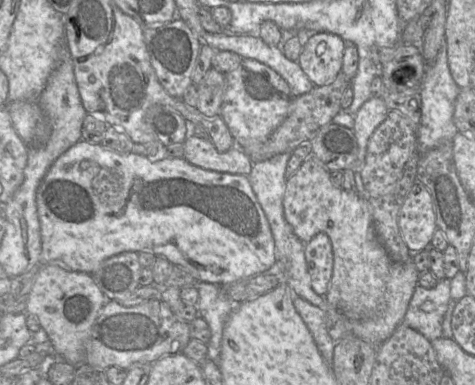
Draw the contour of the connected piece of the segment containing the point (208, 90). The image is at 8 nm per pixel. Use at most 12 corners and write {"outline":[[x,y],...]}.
{"outline":[[211,67],[197,85],[197,110],[220,116],[225,75]]}

